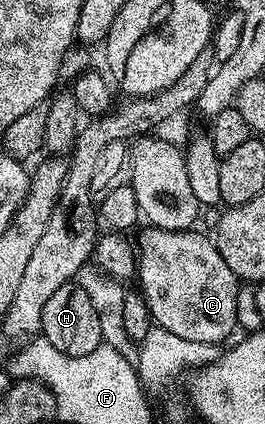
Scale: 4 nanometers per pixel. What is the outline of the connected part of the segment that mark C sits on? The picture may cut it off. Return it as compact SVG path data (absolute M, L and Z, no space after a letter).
M145 227L141 238L135 241L139 250L137 259L136 280L141 280L139 292L145 296L147 307L151 311L154 322L161 328L166 328L182 339L194 343L220 346L238 328L236 317L236 301L239 292L239 279L227 267L227 259L219 255L217 242L212 236L204 237L193 229L179 231L163 231Z

